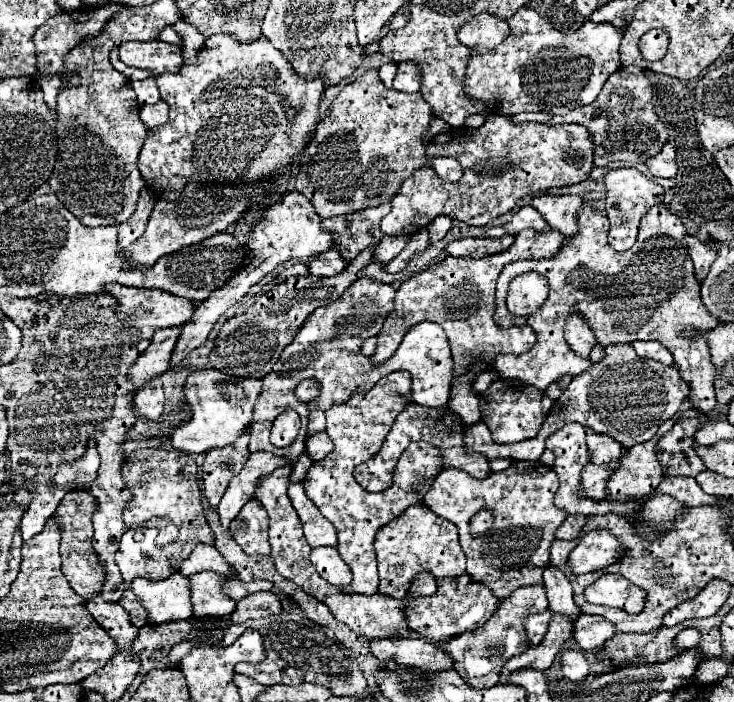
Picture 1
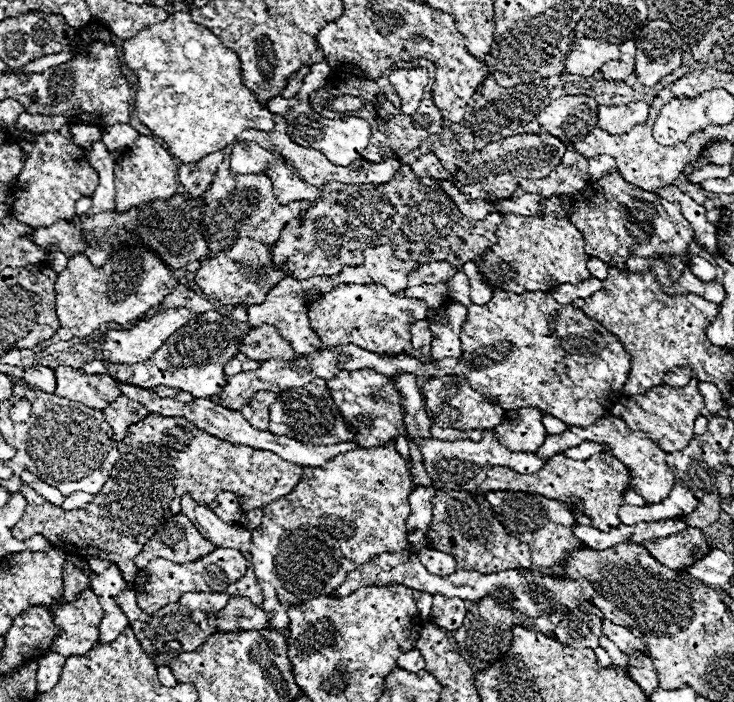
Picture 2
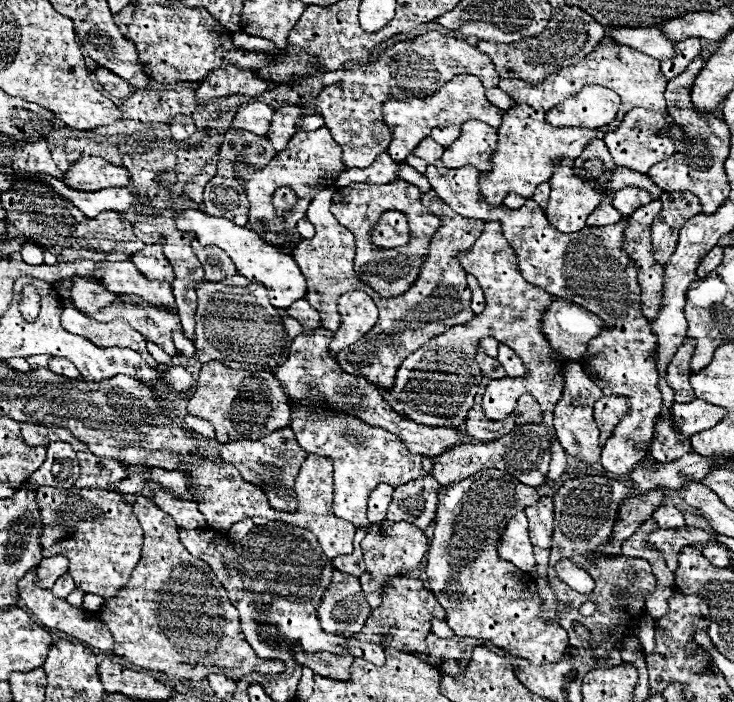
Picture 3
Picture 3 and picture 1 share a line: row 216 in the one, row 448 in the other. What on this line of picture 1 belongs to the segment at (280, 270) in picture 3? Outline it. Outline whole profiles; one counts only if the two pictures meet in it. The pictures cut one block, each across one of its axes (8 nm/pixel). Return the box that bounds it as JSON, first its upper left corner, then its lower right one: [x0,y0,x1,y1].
[170,370,262,454]

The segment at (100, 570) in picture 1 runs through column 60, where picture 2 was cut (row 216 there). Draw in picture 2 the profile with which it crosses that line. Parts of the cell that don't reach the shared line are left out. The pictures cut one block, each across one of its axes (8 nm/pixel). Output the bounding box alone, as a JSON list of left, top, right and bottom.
[474,196,590,294]

